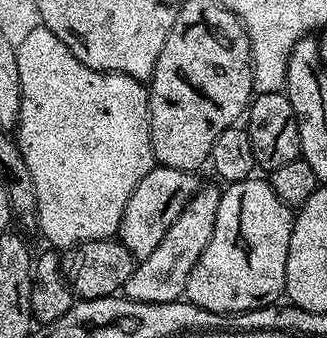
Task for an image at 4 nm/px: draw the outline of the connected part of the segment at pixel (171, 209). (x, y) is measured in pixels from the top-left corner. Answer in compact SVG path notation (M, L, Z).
M155 165L154 169L147 172L144 180L136 184L136 192L128 196L128 204L124 204L124 214L116 231L117 241L122 243L124 249L135 260L152 256L156 244L164 240L164 232L176 224L180 212L192 201L200 189L199 175L189 170L176 170L167 166Z

